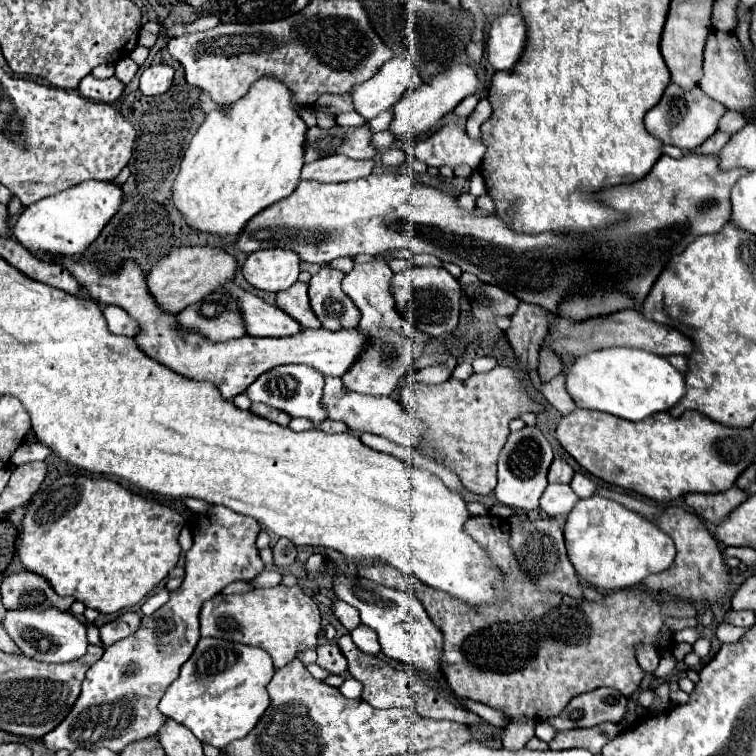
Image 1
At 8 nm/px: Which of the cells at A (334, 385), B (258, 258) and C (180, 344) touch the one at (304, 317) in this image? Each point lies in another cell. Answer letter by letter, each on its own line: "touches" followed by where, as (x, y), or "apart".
A: apart
B: touches (286, 288)
C: touches (310, 327)

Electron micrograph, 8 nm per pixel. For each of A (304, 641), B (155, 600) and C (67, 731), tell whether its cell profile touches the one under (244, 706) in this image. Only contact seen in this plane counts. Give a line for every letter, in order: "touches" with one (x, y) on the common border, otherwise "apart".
A: touches (245, 644)
B: apart
C: touches (175, 679)

